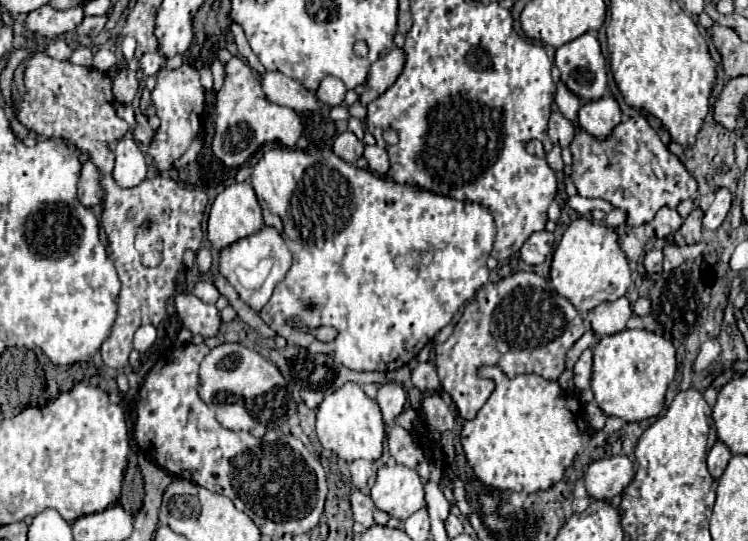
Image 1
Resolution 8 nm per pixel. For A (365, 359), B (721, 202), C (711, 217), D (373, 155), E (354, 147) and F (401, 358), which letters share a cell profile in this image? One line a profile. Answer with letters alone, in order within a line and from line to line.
A F
B C
D
E

